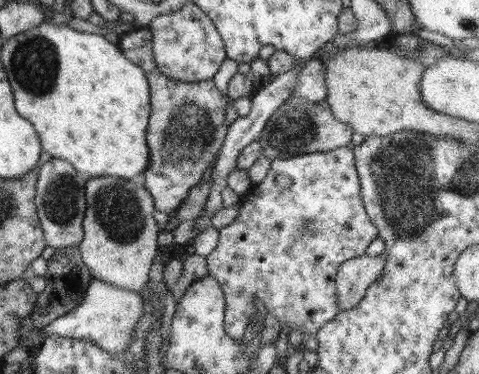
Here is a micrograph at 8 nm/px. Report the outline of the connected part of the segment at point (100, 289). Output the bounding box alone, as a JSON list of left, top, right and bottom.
[42,278,144,354]

